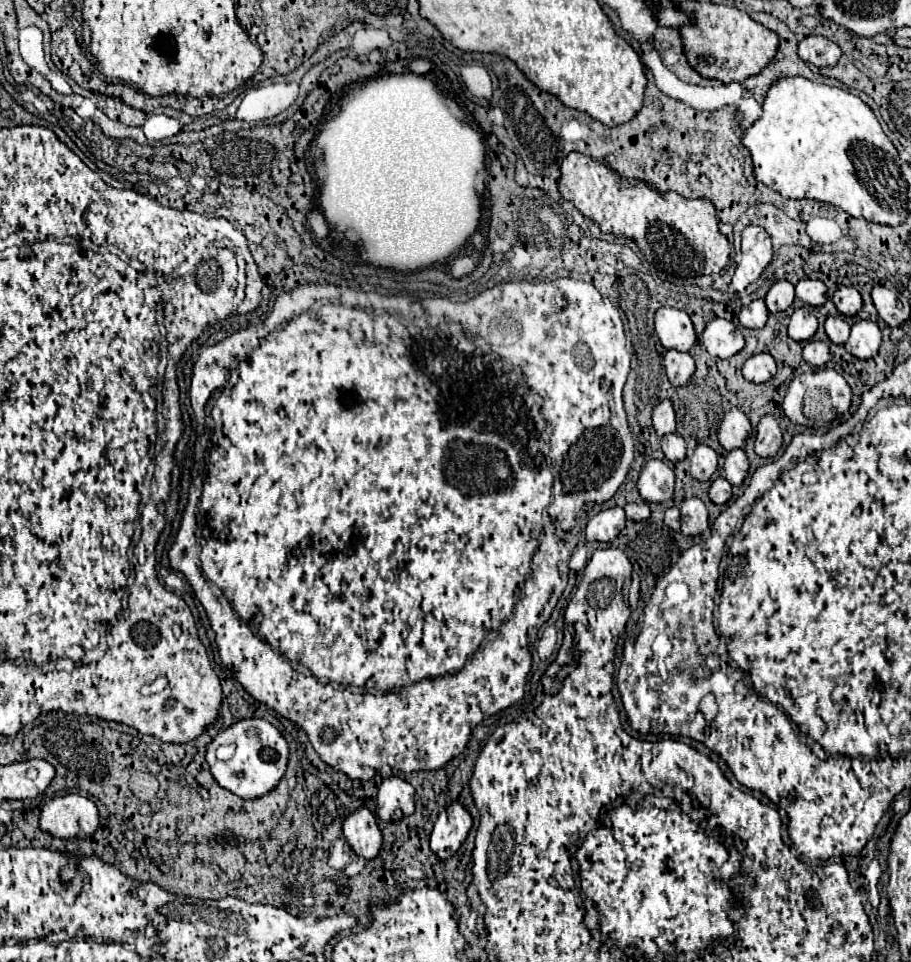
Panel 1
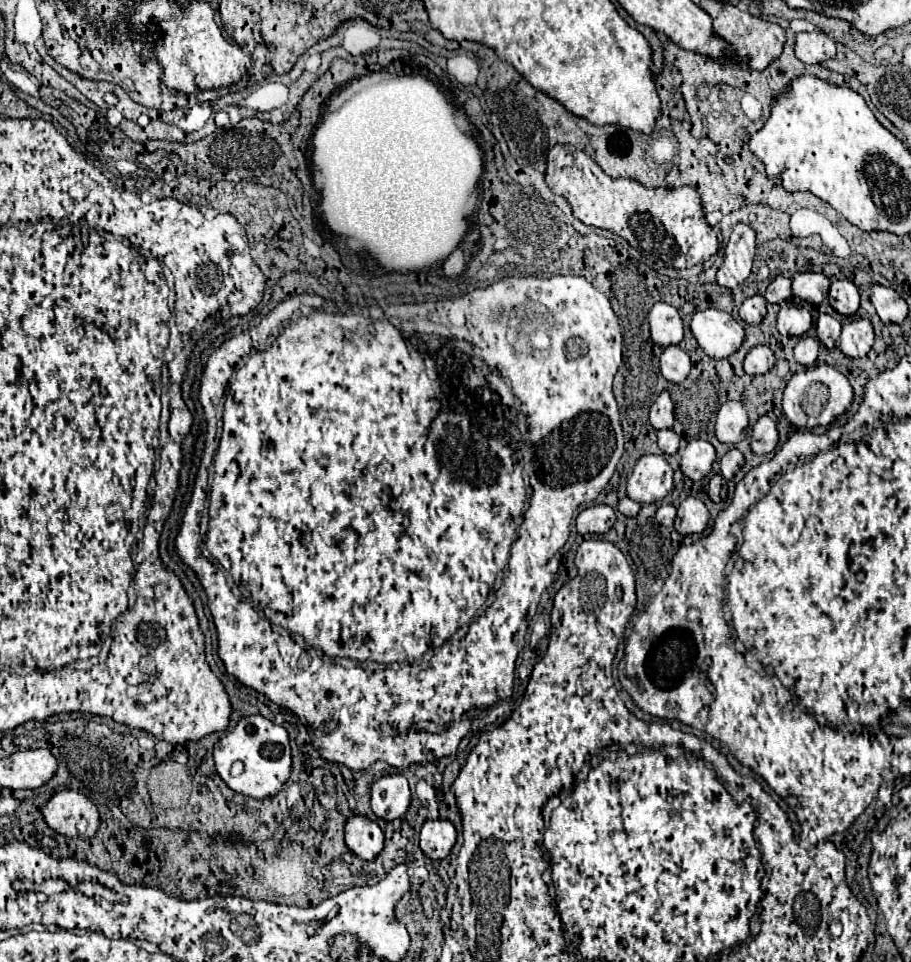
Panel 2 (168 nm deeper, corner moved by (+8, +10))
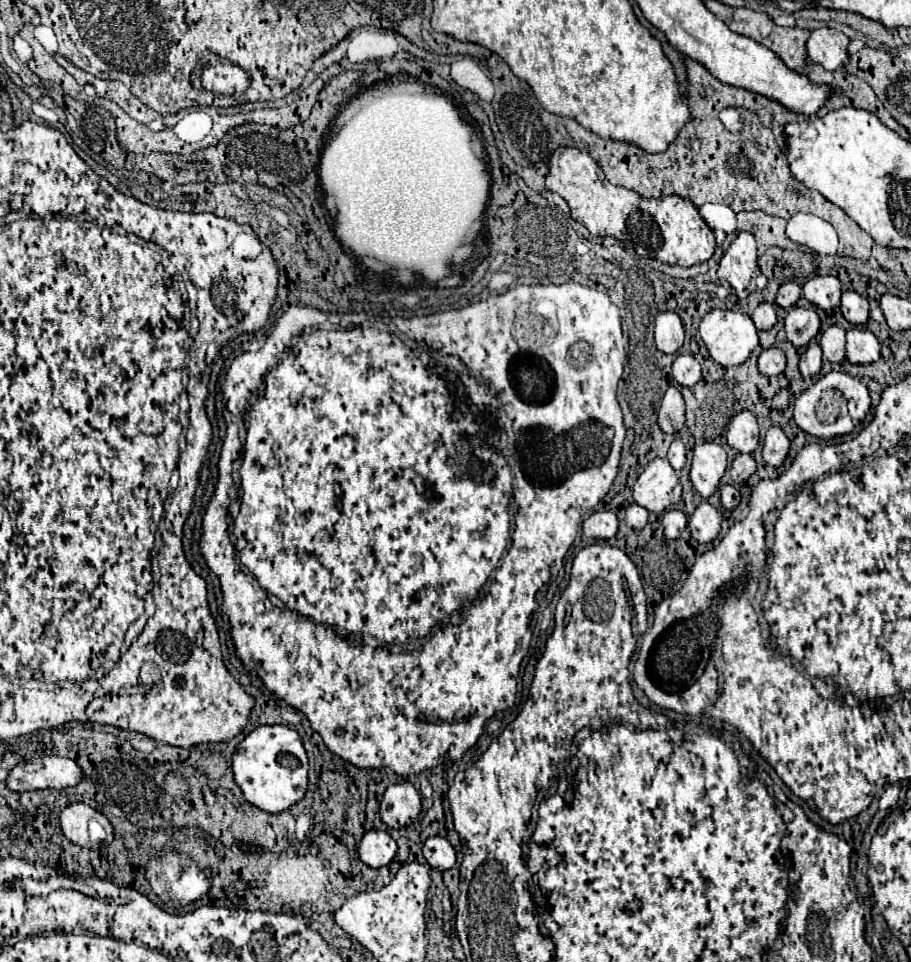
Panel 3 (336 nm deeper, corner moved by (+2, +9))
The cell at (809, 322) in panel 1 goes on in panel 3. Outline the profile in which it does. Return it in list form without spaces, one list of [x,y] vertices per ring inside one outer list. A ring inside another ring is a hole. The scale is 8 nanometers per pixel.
[[[793,308],[785,318],[787,340],[801,348],[807,346],[819,332],[821,320],[813,308]]]

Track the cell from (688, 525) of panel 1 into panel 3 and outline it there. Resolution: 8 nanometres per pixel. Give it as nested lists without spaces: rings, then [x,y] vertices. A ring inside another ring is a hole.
[[[703,500],[697,506],[695,514],[689,518],[689,532],[701,544],[713,542],[717,538],[717,534],[721,532],[721,516],[719,516],[719,512],[709,502]]]

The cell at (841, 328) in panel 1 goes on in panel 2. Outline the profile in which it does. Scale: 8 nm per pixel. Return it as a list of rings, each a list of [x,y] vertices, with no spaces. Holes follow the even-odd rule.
[[[821,313],[819,319],[817,319],[817,337],[819,341],[825,345],[825,347],[835,347],[837,345],[837,339],[839,339],[839,333],[841,333],[841,323],[827,315],[827,313]]]

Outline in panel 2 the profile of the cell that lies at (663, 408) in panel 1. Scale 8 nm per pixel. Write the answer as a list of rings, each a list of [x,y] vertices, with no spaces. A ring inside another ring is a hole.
[[[663,391],[651,405],[649,421],[655,429],[669,429],[673,425],[673,401],[669,397],[669,391]]]

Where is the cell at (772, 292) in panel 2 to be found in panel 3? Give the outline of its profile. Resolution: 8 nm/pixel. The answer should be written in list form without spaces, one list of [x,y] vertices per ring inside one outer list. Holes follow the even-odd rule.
[[[787,282],[777,292],[777,304],[785,310],[791,310],[797,304],[799,296],[801,296],[801,286],[795,282]]]

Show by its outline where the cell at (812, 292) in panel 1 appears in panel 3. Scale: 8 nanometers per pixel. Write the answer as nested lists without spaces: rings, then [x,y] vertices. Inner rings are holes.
[[[815,276],[803,286],[803,296],[821,310],[831,310],[841,302],[841,284],[835,276]]]

